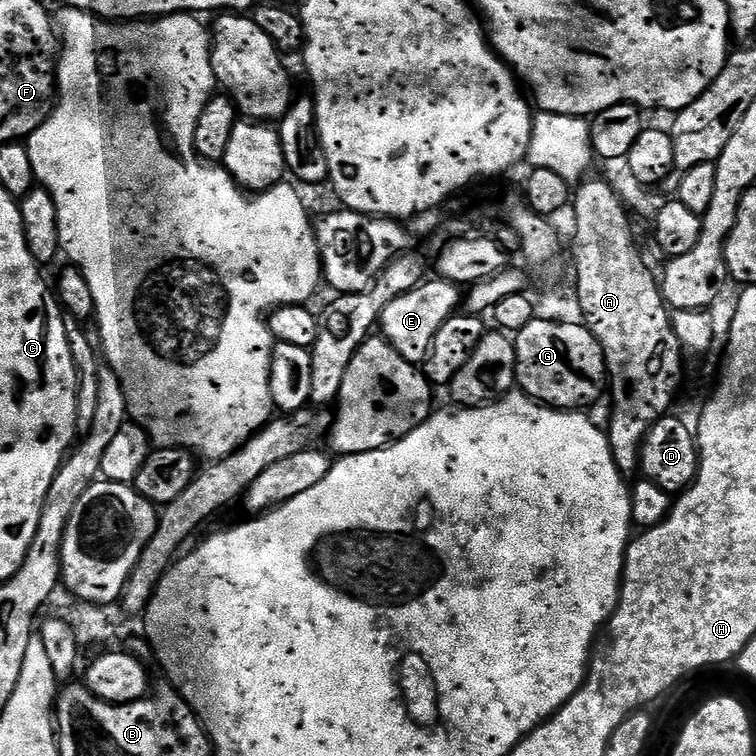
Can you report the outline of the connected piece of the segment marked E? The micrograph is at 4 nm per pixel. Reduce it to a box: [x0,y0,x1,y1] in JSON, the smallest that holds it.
[378,278,462,366]

